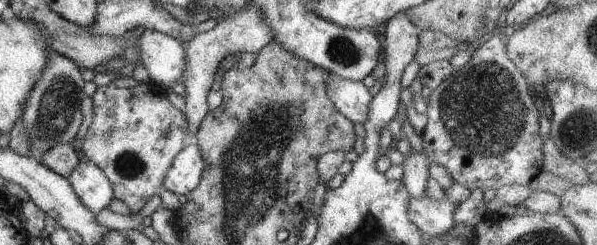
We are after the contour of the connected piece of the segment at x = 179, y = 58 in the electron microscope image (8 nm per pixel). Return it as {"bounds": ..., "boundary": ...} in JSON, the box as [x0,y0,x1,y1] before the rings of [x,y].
{"bounds":[137,30,187,90],"boundary":[[[145,30],[137,38],[137,50],[139,61],[149,71],[154,84],[169,90],[174,82],[183,82],[187,54],[179,40],[155,30]]]}

